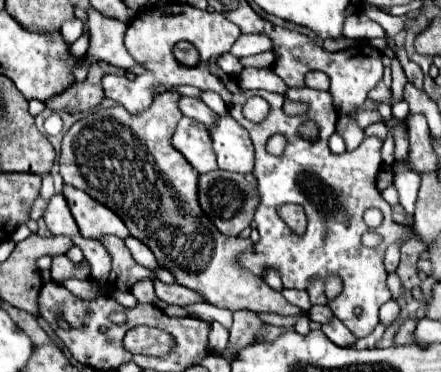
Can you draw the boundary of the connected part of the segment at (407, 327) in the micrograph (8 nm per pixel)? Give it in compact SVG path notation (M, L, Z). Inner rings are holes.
M407 320L401 330L397 332L395 336L395 344L415 344L415 338L413 338L413 328L415 328L415 320Z

